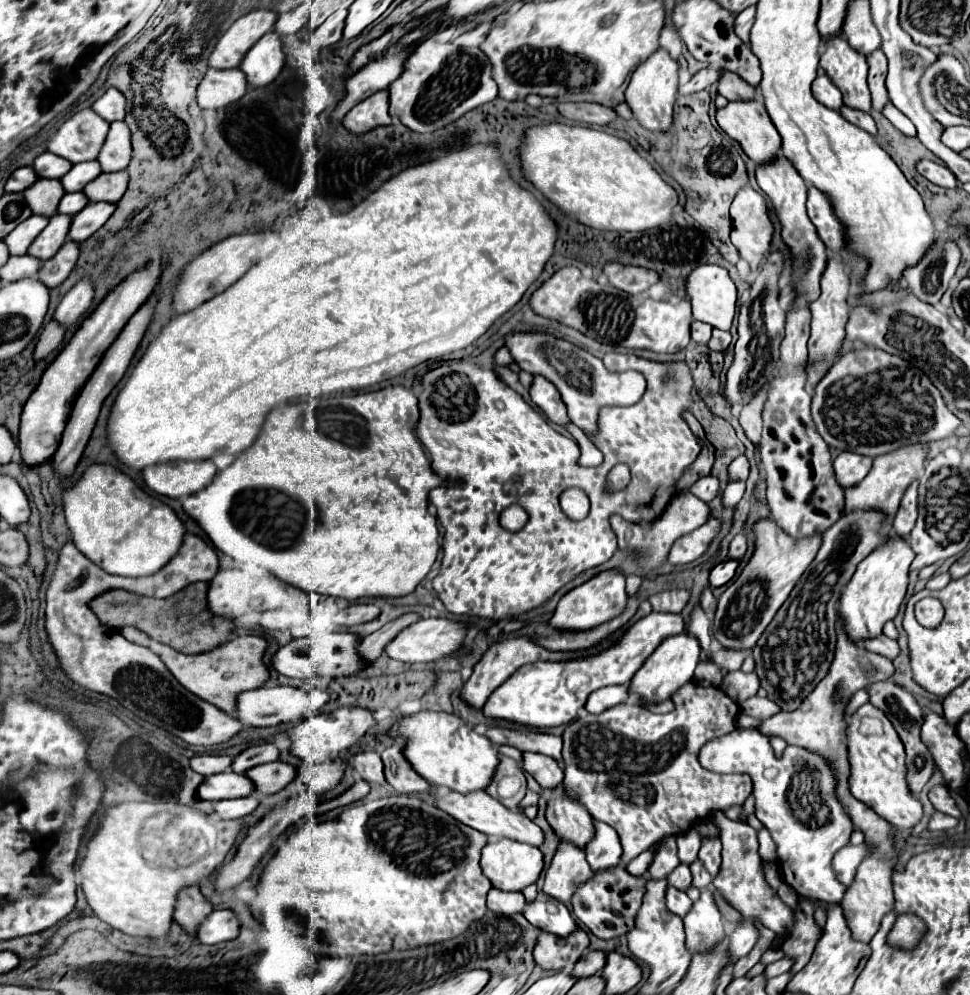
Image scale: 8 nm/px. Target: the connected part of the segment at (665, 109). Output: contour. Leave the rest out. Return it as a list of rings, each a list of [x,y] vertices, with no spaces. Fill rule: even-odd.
[[[659,47],[647,61],[643,61],[625,91],[625,101],[629,103],[635,119],[649,131],[667,131],[673,123],[673,103],[677,99],[677,69],[679,63]]]

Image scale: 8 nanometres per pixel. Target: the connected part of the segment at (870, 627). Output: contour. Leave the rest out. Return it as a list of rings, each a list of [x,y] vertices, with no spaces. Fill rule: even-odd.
[[[893,535],[889,543],[877,547],[867,559],[859,563],[857,573],[847,583],[839,601],[839,617],[843,621],[843,631],[851,641],[859,645],[865,639],[879,637],[883,633],[883,625],[895,619],[909,585],[909,565],[913,557],[915,555],[909,543]]]

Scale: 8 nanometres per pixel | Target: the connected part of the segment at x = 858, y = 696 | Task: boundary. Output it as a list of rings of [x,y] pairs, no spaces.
[[[866,688],[859,690],[856,692],[853,697],[851,697],[851,701],[849,701],[849,705],[847,705],[847,717],[858,709],[861,705],[867,703],[869,700],[869,696]]]

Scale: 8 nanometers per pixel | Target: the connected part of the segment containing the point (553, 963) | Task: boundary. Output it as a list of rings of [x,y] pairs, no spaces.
[[[577,929],[569,937],[557,937],[551,933],[543,933],[535,945],[535,961],[547,971],[563,971],[571,969],[583,951],[589,947],[589,937],[583,929]]]

